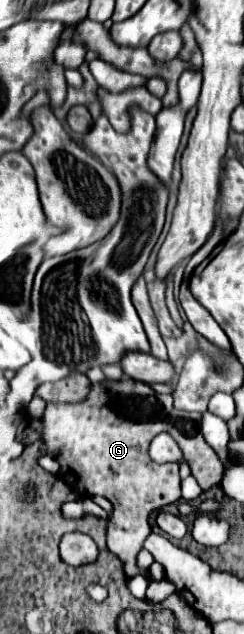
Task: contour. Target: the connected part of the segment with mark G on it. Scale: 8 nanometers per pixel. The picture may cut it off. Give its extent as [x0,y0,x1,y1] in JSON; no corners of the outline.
[18,371,224,577]

